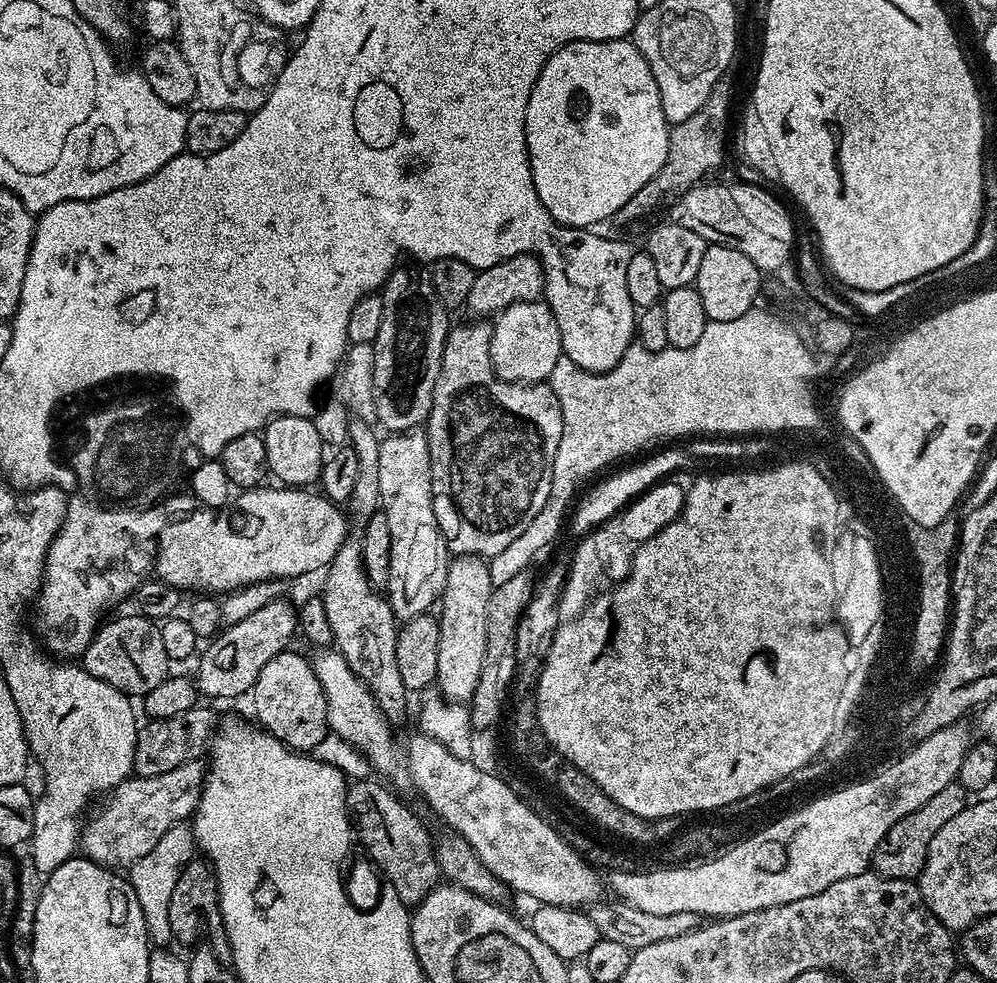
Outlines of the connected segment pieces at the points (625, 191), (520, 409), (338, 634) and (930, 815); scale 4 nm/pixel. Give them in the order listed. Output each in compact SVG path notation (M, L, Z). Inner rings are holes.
M631 39L622 40L575 40L566 46L562 46L556 53L549 58L546 66L542 66L542 74L538 74L538 82L534 82L532 93L530 94L530 102L526 106L526 146L528 147L528 161L530 162L530 170L534 178L534 190L538 190L538 198L542 198L542 206L546 206L546 210L556 219L557 224L563 224L570 228L587 228L600 226L605 222L611 221L612 215L626 206L626 202L630 202L630 198L634 198L634 194L638 194L638 190L642 190L642 186L646 186L646 182L650 182L650 178L654 178L654 174L658 174L658 170L662 170L662 166L666 162L666 154L668 153L668 134L670 125L668 119L662 114L662 98L658 94L658 82L654 82L654 74L650 74L650 66L646 62L646 58L642 58L642 54L636 49L635 43Z
M480 322L484 324L464 324L461 328L453 327L448 333L448 340L444 343L444 357L442 358L442 366L440 373L436 379L436 389L432 395L432 409L426 421L426 435L428 437L428 445L430 446L430 466L432 467L432 501L434 502L434 510L437 518L440 519L440 529L448 542L449 553L456 556L483 556L490 558L494 554L498 554L498 550L506 550L506 546L510 546L510 542L514 542L514 538L518 538L518 534L522 534L522 530L526 530L526 526L530 526L530 522L534 522L538 510L542 510L542 506L546 502L546 498L550 494L550 478L554 474L554 454L558 454L558 442L562 438L562 406L558 406L558 398L554 394L551 383L541 382L539 384L511 384L506 382L496 371L492 369L490 362L490 338L492 337L492 324L488 322Z
M349 538L334 554L328 563L324 576L324 593L322 599L326 606L326 618L330 618L332 644L335 651L346 658L346 662L354 674L374 694L376 704L380 707L389 721L396 719L408 708L410 693L402 682L402 674L398 671L396 657L396 634L398 621L392 613L392 607L387 599L380 596L377 589L368 581L362 558L360 540Z
M958 782L945 786L943 790L938 790L938 794L934 794L934 798L930 798L930 802L926 802L926 806L914 810L914 814L906 814L906 818L894 822L894 826L890 826L890 830L886 830L886 838L882 838L882 842L878 842L878 846L874 850L870 861L871 867L886 878L915 881L924 868L934 834L938 834L938 830L942 830L942 826L946 826L946 822L950 822L950 818L962 814L962 810L969 803L968 789L963 788Z

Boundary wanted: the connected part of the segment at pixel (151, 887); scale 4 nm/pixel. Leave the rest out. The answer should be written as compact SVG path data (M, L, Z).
M187 823L175 824L162 839L158 846L150 850L150 854L142 854L130 866L130 883L138 902L142 906L142 914L146 918L148 938L153 945L168 946L174 937L170 926L170 894L174 894L174 886L182 875L184 867L193 860L197 851L196 838L192 835L191 827Z

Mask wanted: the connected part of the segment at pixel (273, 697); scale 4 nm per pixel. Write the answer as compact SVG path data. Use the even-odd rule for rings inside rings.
M289 650L270 658L258 674L258 682L250 693L252 708L259 725L265 732L282 741L289 750L301 754L311 753L330 735L328 726L328 699L312 669L307 655L299 656Z

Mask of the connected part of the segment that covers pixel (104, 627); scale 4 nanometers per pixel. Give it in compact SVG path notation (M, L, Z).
M120 616L117 620L101 623L86 646L82 666L94 678L102 678L129 698L143 698L170 675L170 661L160 633L161 625L146 616Z

